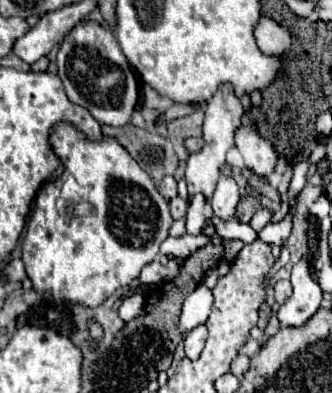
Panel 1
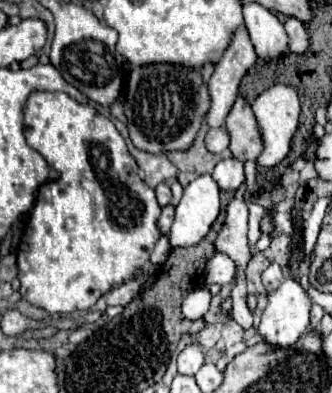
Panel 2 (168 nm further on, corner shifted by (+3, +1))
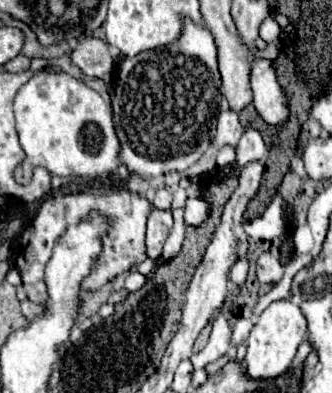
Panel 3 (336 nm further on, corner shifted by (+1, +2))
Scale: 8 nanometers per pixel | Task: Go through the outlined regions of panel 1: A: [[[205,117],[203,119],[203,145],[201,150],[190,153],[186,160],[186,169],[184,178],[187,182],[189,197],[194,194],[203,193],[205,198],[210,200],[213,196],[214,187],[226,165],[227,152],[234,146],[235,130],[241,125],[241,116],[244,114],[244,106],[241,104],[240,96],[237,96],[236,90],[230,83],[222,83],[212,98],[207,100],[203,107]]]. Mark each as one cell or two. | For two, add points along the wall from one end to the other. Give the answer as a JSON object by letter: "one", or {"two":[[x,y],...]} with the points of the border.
{"A":"one"}

